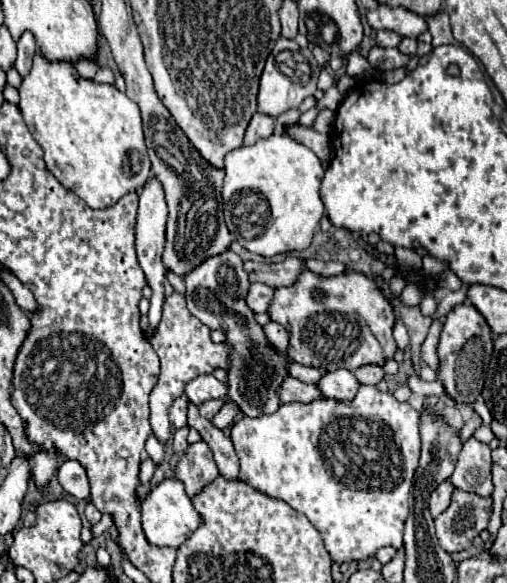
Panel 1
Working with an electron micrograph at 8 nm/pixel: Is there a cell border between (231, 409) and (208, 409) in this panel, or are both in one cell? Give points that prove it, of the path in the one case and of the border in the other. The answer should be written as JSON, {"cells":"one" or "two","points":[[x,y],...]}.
{"cells":"two","points":[[211,420],[214,418],[214,415],[216,415],[216,413],[218,413],[218,411],[220,411],[220,409],[224,406],[226,399]]}

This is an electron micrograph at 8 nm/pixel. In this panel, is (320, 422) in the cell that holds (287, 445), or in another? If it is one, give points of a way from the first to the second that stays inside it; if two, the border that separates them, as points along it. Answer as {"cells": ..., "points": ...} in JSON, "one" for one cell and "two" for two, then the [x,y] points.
{"cells":"one","points":[[297,425]]}

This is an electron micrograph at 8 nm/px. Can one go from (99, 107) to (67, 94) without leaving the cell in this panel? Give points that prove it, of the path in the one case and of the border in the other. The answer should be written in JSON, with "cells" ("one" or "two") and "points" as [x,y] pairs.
{"cells":"one","points":[[81,103]]}

